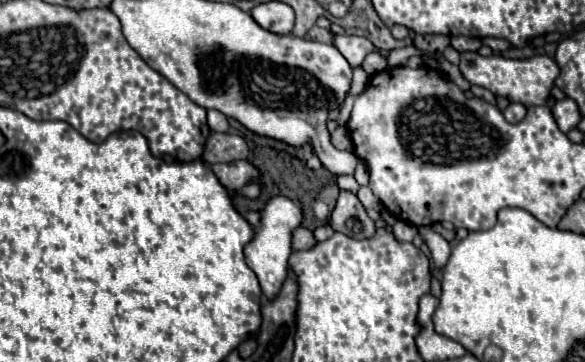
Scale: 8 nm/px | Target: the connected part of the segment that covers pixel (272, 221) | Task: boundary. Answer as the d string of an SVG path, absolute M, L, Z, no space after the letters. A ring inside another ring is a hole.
M286 196L270 198L260 212L260 228L254 232L252 240L244 248L246 264L258 276L260 288L268 300L272 300L278 294L284 280L288 278L288 258L292 252L292 232L302 224L302 218L304 218L302 208L298 204L294 204L290 198L286 198Z

